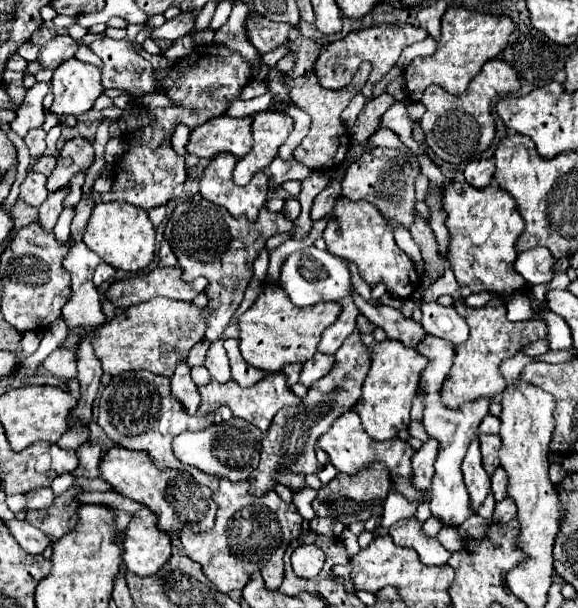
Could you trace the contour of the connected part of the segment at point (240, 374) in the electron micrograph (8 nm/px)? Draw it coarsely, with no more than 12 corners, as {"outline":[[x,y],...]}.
{"outline":[[226,339],[232,379],[250,387],[264,377],[264,371],[242,359],[236,339]]}

